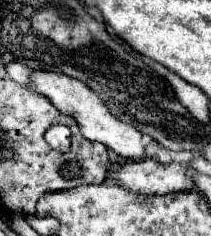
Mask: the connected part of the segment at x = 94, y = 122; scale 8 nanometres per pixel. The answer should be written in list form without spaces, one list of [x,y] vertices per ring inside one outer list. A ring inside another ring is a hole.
[[[34,71],[30,89],[42,93],[44,97],[48,97],[60,113],[74,117],[78,121],[80,131],[82,131],[82,135],[86,139],[104,143],[106,147],[110,147],[112,151],[116,151],[124,159],[142,159],[142,157],[146,157],[144,145],[142,145],[142,133],[134,125],[122,123],[116,115],[112,115],[108,111],[106,103],[102,101],[102,97],[96,91],[92,91],[86,83],[82,83],[78,79],[70,79],[68,75],[62,75],[62,73]]]

